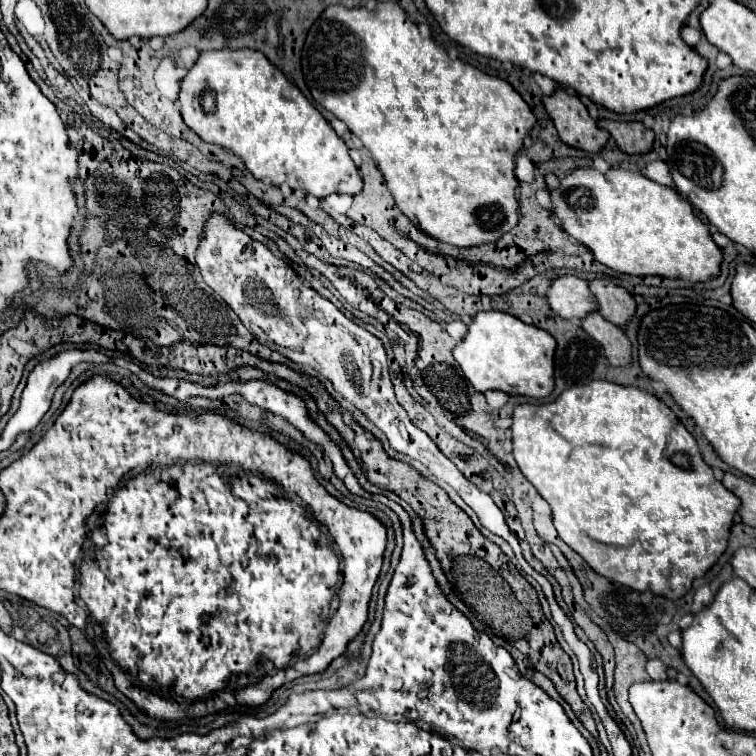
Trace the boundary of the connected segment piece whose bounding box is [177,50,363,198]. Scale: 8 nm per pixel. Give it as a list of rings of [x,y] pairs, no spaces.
[[[255,50],[201,52],[193,68],[189,68],[187,76],[181,80],[177,100],[185,124],[201,140],[223,146],[237,154],[245,162],[245,168],[257,180],[271,182],[273,186],[289,184],[293,190],[303,190],[305,194],[313,194],[317,198],[325,198],[329,194],[353,196],[361,192],[363,182],[357,174],[357,166],[353,164],[345,142],[335,134],[321,112],[301,94],[301,90],[265,58],[265,54]]]

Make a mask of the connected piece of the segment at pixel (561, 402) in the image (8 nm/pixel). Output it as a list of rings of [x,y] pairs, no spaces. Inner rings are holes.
[[[593,380],[589,384],[577,384],[573,388],[563,390],[557,400],[549,404],[519,404],[513,410],[513,424],[511,424],[511,442],[513,442],[513,458],[523,472],[523,476],[537,488],[537,492],[549,502],[553,510],[553,524],[561,536],[583,560],[601,576],[607,576],[609,580],[615,580],[627,588],[633,588],[637,592],[651,590],[657,596],[665,596],[671,600],[677,600],[687,594],[691,588],[691,582],[695,578],[701,578],[715,562],[717,558],[725,552],[727,548],[727,538],[729,538],[729,528],[733,524],[733,514],[739,508],[739,498],[729,492],[721,482],[715,480],[713,470],[703,462],[695,438],[685,430],[683,424],[675,422],[677,416],[653,394],[643,392],[633,386],[619,386],[613,382],[605,380]],[[673,454],[685,454],[689,466],[681,468],[671,462]]]

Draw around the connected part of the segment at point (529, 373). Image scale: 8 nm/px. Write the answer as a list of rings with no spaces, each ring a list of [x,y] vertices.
[[[489,310],[473,316],[465,338],[453,348],[453,358],[477,392],[501,390],[545,398],[553,392],[553,352],[555,342],[549,332],[523,324],[511,314]]]

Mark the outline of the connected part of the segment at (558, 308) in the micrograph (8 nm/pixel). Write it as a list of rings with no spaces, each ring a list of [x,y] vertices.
[[[571,274],[551,280],[551,286],[547,290],[547,304],[557,316],[571,322],[577,322],[585,318],[585,314],[597,310],[597,302],[589,292],[587,280]]]

